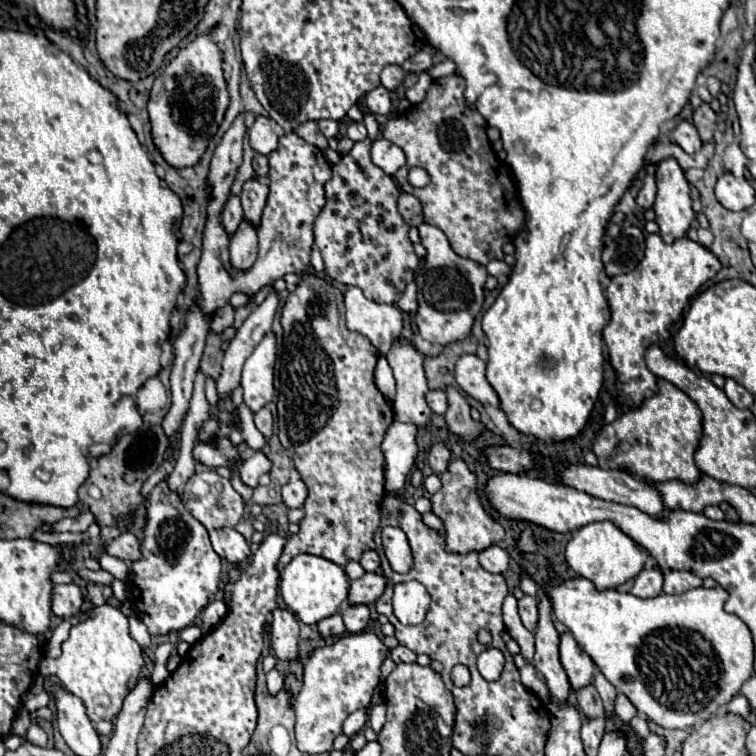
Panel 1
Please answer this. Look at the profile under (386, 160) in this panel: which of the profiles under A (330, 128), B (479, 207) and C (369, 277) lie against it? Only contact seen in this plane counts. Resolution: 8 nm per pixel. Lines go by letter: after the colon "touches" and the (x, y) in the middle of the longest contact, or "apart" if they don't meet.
A: apart
B: touches (402, 152)
C: touches (376, 164)

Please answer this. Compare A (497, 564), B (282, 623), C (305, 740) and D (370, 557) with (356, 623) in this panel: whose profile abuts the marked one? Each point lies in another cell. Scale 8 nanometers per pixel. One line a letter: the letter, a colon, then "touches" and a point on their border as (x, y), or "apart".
A: apart
B: apart
C: touches (355, 632)
D: apart

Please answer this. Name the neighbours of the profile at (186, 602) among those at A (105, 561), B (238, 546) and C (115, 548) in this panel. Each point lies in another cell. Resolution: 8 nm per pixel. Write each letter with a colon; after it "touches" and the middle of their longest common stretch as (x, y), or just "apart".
A: touches (128, 573)
B: touches (213, 548)
C: touches (139, 551)

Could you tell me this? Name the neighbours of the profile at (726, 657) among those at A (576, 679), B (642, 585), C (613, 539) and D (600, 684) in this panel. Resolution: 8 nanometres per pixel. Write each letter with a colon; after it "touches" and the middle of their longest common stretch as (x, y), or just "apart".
A: touches (583, 650)
B: touches (644, 597)
C: touches (594, 583)
D: touches (608, 680)

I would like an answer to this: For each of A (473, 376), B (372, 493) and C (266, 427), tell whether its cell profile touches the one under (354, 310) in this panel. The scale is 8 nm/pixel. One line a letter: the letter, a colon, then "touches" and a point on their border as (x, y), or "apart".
A: apart
B: touches (355, 330)
C: apart

